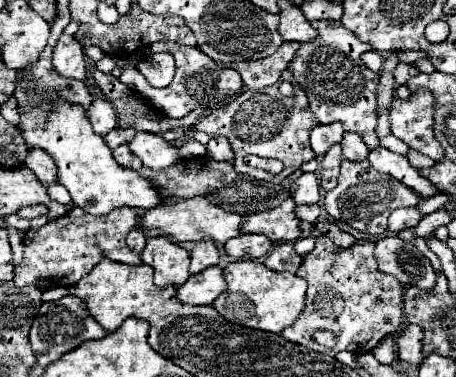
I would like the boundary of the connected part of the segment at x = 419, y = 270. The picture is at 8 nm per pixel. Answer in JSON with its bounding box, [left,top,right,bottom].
[374,235,436,289]

